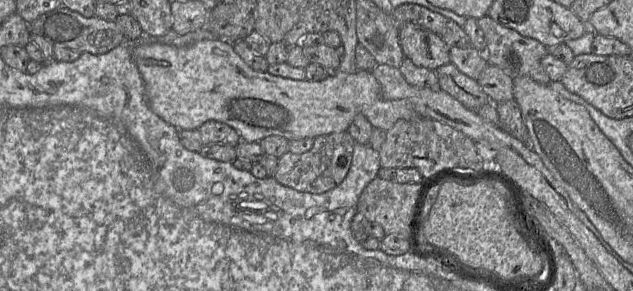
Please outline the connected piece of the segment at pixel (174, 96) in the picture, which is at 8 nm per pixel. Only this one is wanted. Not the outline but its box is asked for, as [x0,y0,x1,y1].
[132,39,417,142]

